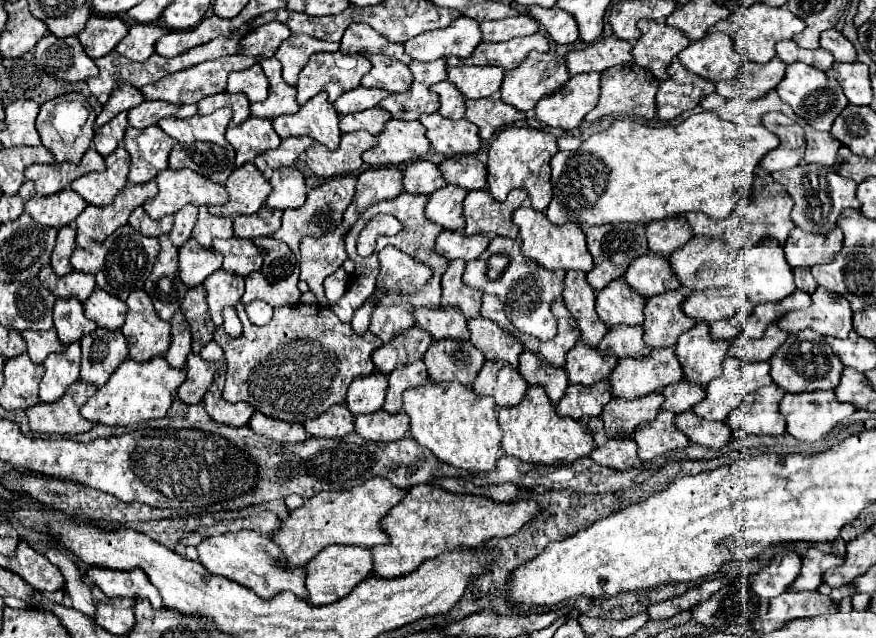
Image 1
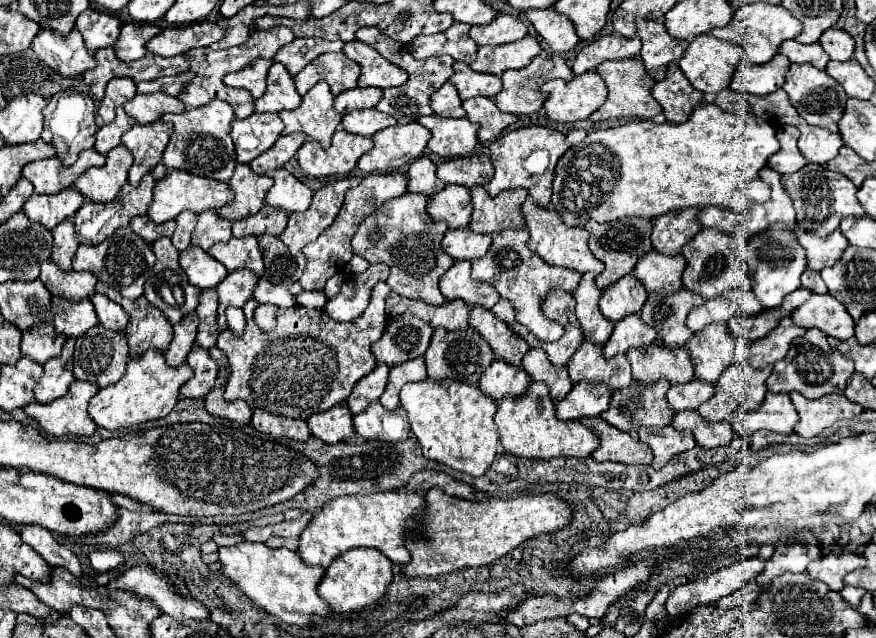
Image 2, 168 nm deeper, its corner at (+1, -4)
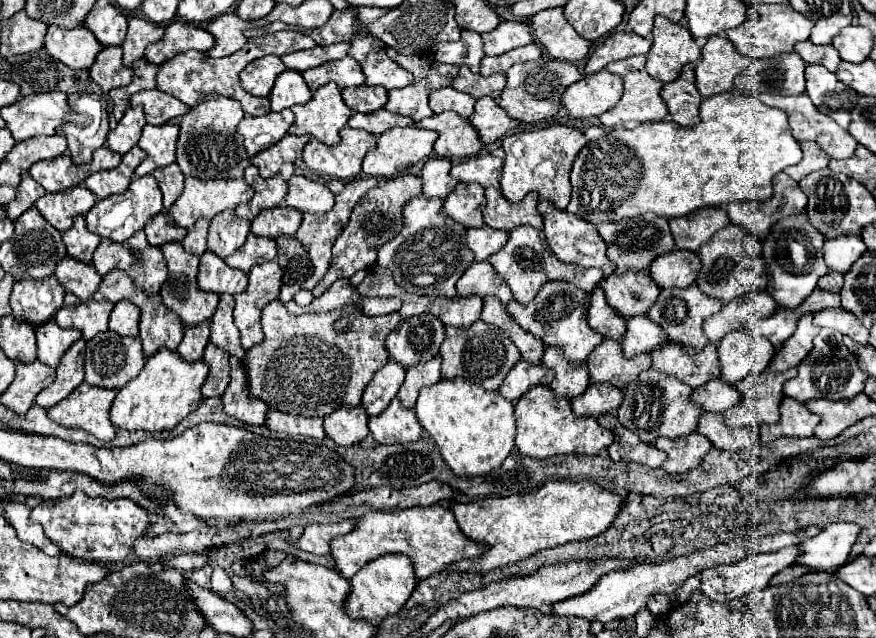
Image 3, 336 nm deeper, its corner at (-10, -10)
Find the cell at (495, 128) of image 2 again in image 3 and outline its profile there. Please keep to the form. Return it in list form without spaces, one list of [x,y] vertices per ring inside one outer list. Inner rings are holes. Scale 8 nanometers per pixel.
[[[481,97],[475,103],[475,111],[467,121],[473,125],[485,145],[495,143],[519,125],[519,121],[511,119],[491,97]]]

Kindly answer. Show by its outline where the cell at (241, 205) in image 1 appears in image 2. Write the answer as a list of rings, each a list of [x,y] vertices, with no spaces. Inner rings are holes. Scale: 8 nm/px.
[[[236,165],[232,179],[228,181],[234,191],[234,201],[226,207],[220,207],[216,213],[228,221],[252,217],[262,209],[262,201],[266,199],[268,189],[272,187],[272,179],[266,175],[252,173],[250,165]]]

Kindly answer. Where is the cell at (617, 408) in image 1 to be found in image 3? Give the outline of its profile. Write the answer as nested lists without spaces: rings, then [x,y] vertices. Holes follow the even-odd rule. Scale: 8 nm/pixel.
[[[655,369],[643,371],[639,379],[631,381],[631,385],[625,389],[625,399],[619,407],[617,417],[645,443],[653,443],[657,437],[677,439],[689,435],[691,431],[695,431],[697,419],[703,413],[703,409],[689,399],[691,391],[691,387],[687,387],[679,379],[673,379],[673,375],[661,375]]]

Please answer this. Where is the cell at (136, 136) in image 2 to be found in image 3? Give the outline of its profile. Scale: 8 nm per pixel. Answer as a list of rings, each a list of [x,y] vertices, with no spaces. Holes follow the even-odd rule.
[[[165,123],[165,125],[145,125],[139,147],[147,153],[147,159],[137,167],[137,175],[153,173],[159,167],[167,167],[175,163],[175,143],[177,143],[179,127]]]

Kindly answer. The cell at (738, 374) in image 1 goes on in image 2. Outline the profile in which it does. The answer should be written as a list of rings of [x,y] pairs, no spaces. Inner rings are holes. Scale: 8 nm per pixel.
[[[732,363],[724,369],[716,383],[716,393],[710,401],[702,403],[696,411],[708,421],[724,421],[732,411],[736,411],[744,401],[750,409],[756,409],[766,395],[766,379],[772,373],[772,365],[768,367],[752,367],[746,363]]]

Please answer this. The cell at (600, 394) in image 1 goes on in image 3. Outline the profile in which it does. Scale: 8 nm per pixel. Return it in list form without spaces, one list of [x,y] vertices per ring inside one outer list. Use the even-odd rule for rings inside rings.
[[[589,383],[587,391],[571,401],[575,415],[603,415],[619,409],[623,393],[611,383]]]

